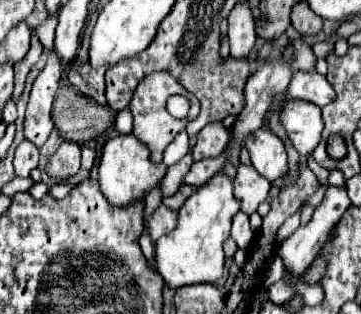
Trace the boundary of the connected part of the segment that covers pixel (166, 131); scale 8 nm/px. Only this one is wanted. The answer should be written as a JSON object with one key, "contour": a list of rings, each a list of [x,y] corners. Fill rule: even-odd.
{"contour":[[[154,72],[154,74],[148,74],[148,78],[144,78],[140,82],[140,86],[136,88],[134,92],[134,98],[130,102],[130,108],[132,108],[133,116],[133,130],[132,133],[142,142],[148,144],[150,148],[150,158],[152,162],[162,162],[162,154],[166,150],[166,146],[172,142],[174,134],[178,134],[180,130],[186,128],[186,124],[190,120],[196,118],[196,114],[200,112],[200,102],[196,102],[196,98],[192,98],[192,94],[188,94],[168,72]],[[174,94],[180,94],[180,96],[190,96],[188,102],[190,102],[190,112],[186,118],[178,120],[178,118],[172,118],[166,110],[166,100]]]}

